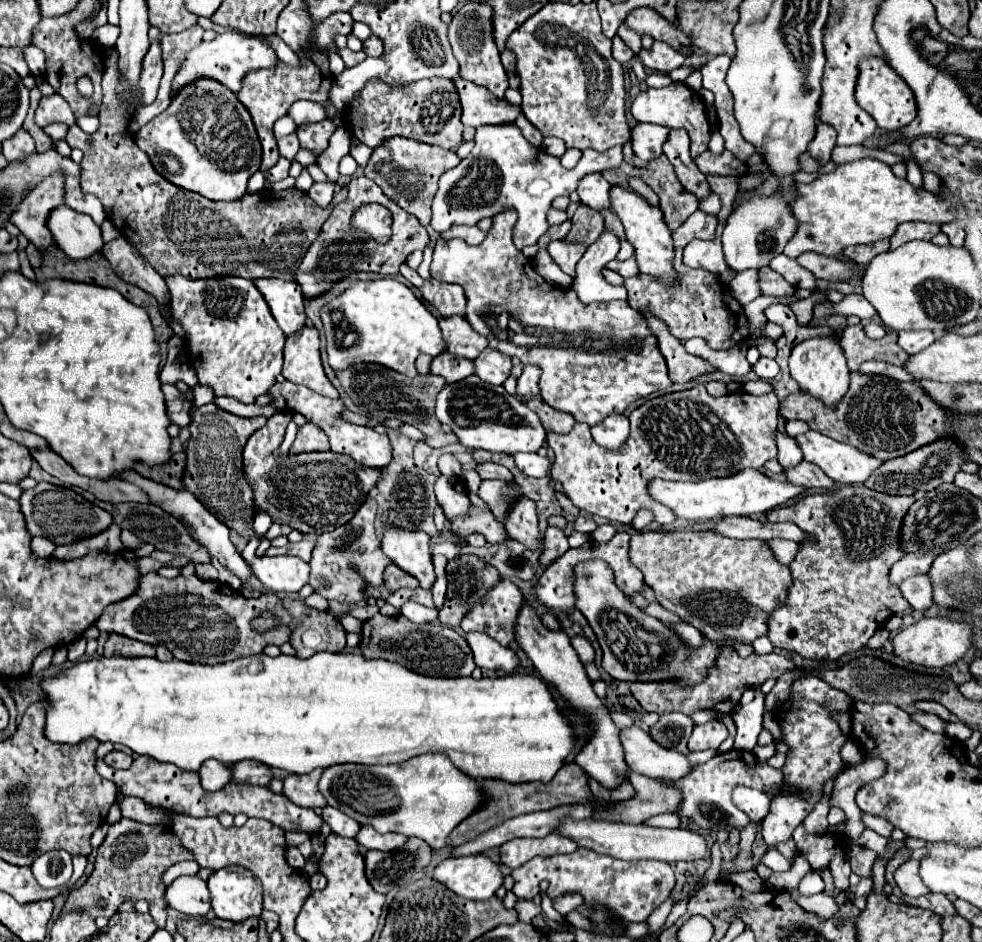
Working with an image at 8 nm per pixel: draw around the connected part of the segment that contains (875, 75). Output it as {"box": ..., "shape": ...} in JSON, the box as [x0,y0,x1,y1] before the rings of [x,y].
{"box":[855,57,917,131],"shape":[[[867,57],[861,63],[861,79],[857,81],[855,91],[857,103],[877,121],[877,125],[885,131],[895,131],[909,125],[917,117],[917,103],[911,87],[881,59]]]}

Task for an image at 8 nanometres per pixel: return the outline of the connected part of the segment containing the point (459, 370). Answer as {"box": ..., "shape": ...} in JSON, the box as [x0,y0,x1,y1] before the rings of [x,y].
{"box":[431,353,475,383],"shape":[[[441,353],[441,357],[435,357],[431,363],[431,373],[441,375],[447,379],[447,383],[457,383],[469,375],[475,373],[471,359],[451,359],[451,353]]]}

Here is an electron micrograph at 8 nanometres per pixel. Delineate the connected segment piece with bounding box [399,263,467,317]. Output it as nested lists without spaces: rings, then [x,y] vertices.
[[[405,263],[401,265],[399,271],[407,281],[411,281],[425,297],[427,303],[431,303],[441,315],[449,317],[453,313],[461,313],[465,315],[465,293],[459,285],[451,285],[451,283],[443,283],[443,281],[425,281],[419,277],[417,271],[409,269]]]

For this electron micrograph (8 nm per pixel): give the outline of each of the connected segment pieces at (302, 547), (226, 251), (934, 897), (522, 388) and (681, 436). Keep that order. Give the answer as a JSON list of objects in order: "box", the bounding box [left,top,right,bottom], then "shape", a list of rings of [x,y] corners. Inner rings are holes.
[{"box":[277,539,315,561],"shape":[[[303,539],[303,541],[299,541],[299,543],[291,543],[291,545],[287,546],[287,551],[284,548],[277,548],[278,553],[282,553],[286,555],[297,555],[297,557],[301,557],[303,561],[311,561],[311,551],[313,551],[313,547],[315,547],[315,541],[313,539]]]},{"box":[66,51,347,281],"shape":[[[111,51],[109,59],[105,61],[105,69],[102,76],[103,100],[101,113],[99,113],[99,129],[93,134],[84,133],[74,124],[69,127],[66,141],[72,149],[81,149],[84,153],[81,161],[80,187],[85,193],[93,193],[101,201],[108,218],[121,229],[125,237],[135,245],[135,249],[153,265],[153,269],[169,277],[182,275],[187,279],[207,279],[207,277],[219,277],[219,275],[237,275],[245,279],[261,279],[261,277],[277,277],[283,281],[293,281],[297,265],[301,263],[301,257],[305,257],[309,245],[317,239],[317,233],[323,225],[323,221],[329,217],[331,209],[347,199],[347,189],[343,187],[331,205],[327,209],[313,203],[313,199],[299,191],[299,189],[285,189],[285,191],[269,191],[263,189],[255,195],[245,195],[241,201],[209,201],[197,193],[183,191],[181,187],[175,187],[167,183],[153,165],[149,163],[147,153],[137,149],[135,141],[131,137],[125,137],[125,113],[121,109],[121,97],[115,93],[115,87],[121,83],[121,77],[117,73],[117,53]],[[287,231],[287,271],[279,273],[277,265],[281,261],[281,255],[271,249],[273,239]]]},{"box":[911,893,955,915],"shape":[[[929,893],[929,895],[919,897],[918,903],[911,904],[918,907],[925,907],[925,909],[933,909],[933,911],[935,911],[935,913],[939,913],[939,915],[955,913],[953,905],[951,905],[943,895],[939,895],[939,893]]]},{"box":[515,365,539,401],"shape":[[[527,365],[521,373],[521,377],[517,379],[517,389],[515,389],[515,395],[521,397],[523,401],[529,401],[533,397],[539,395],[539,387],[537,387],[537,381],[539,381],[539,369],[533,367],[533,365]]]},{"box":[547,385,779,525],"shape":[[[695,385],[689,391],[675,391],[667,393],[655,399],[645,401],[641,407],[629,413],[631,421],[631,433],[625,445],[621,449],[609,451],[599,447],[589,433],[589,425],[575,423],[573,429],[565,435],[547,433],[547,445],[555,451],[555,461],[551,467],[551,475],[555,481],[559,481],[565,489],[565,495],[583,511],[591,515],[605,517],[615,523],[629,525],[635,517],[635,513],[641,507],[647,507],[653,511],[655,521],[661,525],[669,525],[677,519],[676,515],[666,506],[651,499],[649,483],[659,477],[667,481],[701,481],[709,477],[727,477],[731,473],[737,473],[741,469],[753,467],[763,469],[765,461],[777,457],[777,445],[773,441],[773,433],[777,429],[777,413],[779,399],[775,393],[765,393],[759,397],[747,395],[747,393],[735,393],[725,397],[711,397],[703,385]]]}]

